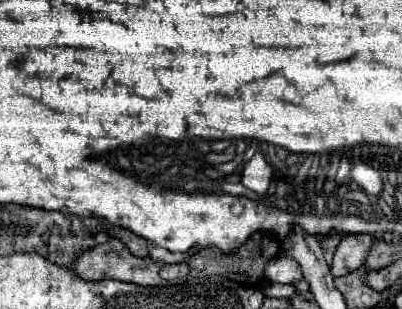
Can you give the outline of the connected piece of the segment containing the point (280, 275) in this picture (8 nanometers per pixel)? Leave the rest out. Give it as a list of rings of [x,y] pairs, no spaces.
[[[276,257],[274,261],[270,261],[270,265],[266,265],[266,279],[274,281],[274,283],[286,283],[286,285],[294,285],[302,279],[302,269],[298,265],[298,261],[294,261],[292,257]]]

